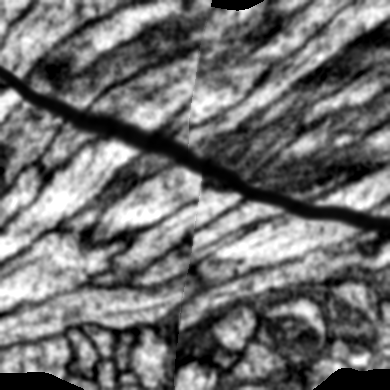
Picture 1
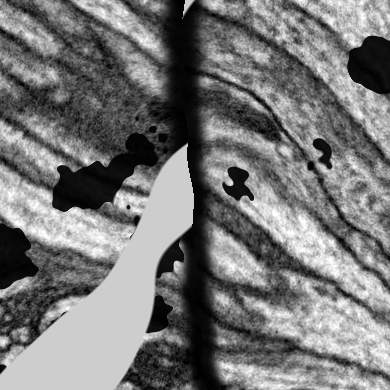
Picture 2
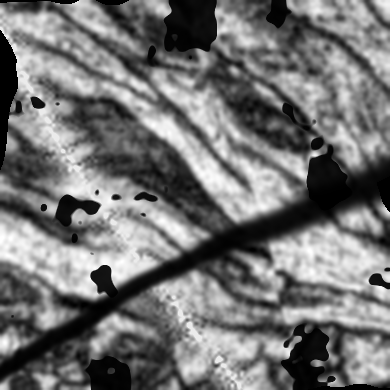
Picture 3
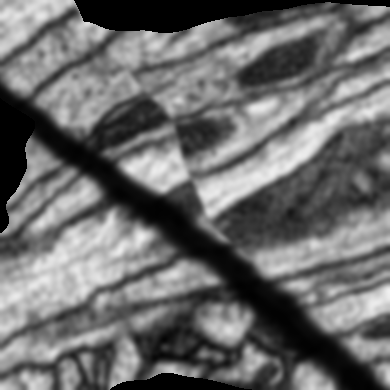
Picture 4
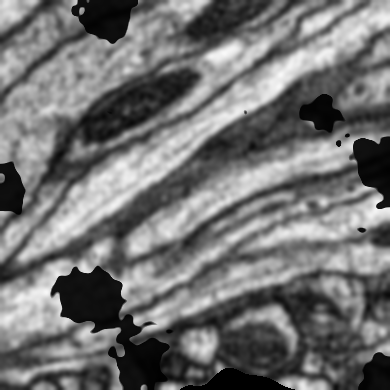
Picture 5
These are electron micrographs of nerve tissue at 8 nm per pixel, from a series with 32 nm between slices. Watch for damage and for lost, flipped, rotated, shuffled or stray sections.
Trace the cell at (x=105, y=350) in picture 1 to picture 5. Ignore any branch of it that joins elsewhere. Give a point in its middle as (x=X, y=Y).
(x=67, y=382)

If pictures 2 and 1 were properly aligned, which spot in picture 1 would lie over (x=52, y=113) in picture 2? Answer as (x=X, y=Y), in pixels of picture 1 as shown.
(x=342, y=155)

